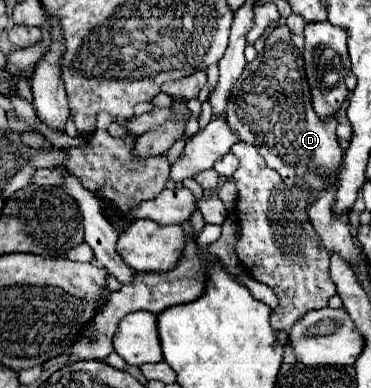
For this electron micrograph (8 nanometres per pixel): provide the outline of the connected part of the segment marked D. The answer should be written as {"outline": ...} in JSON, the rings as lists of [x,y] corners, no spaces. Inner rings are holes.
{"outline":[[[286,25],[274,29],[256,59],[246,65],[238,85],[232,89],[226,119],[238,131],[244,143],[252,143],[264,161],[280,173],[286,185],[294,185],[296,177],[324,167],[326,175],[340,167],[344,151],[336,141],[338,121],[334,117],[322,121],[310,103],[310,87],[304,75],[304,37],[290,33]]]}

